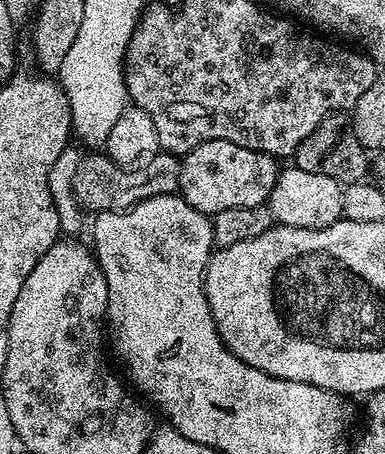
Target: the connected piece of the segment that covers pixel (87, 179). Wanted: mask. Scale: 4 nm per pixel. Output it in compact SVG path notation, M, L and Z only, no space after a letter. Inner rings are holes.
M90 153L78 166L74 178L74 197L87 212L116 211L134 207L142 199L173 195L177 192L179 181L180 159L176 155L160 153L152 157L149 167L141 171L125 171L123 167L117 167L109 155Z

